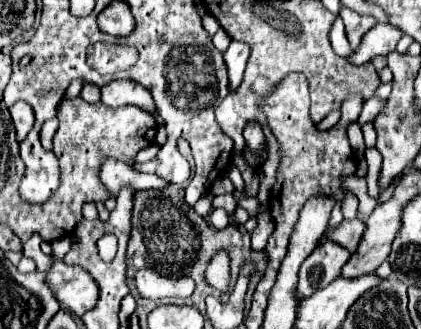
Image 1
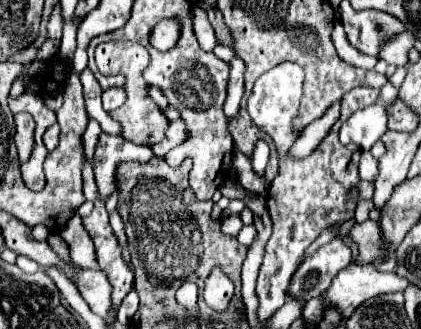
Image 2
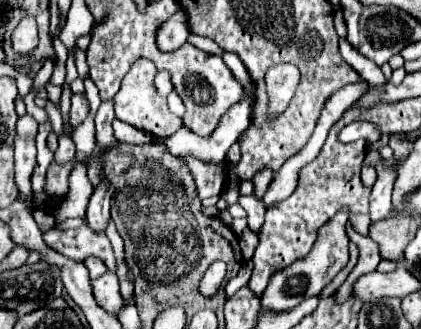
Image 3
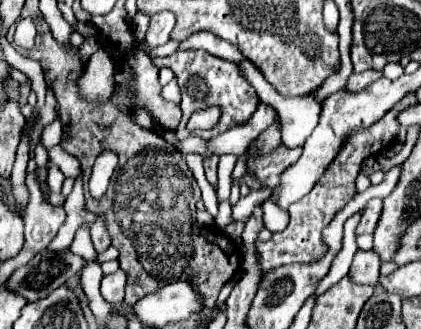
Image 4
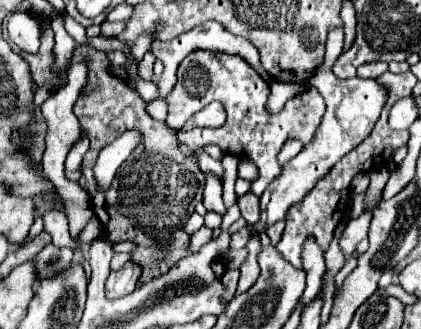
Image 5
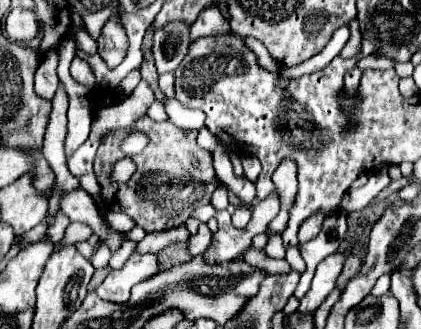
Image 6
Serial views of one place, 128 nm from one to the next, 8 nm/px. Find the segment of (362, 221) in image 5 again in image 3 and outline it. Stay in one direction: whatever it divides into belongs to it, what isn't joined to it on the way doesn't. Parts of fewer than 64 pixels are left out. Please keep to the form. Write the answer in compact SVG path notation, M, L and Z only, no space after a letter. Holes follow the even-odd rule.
M386 162L378 164L376 172L378 172L378 180L372 186L370 212L368 212L372 224L390 216L390 208L392 208L390 196L392 196L392 186L394 186L394 178L396 178L396 170Z

